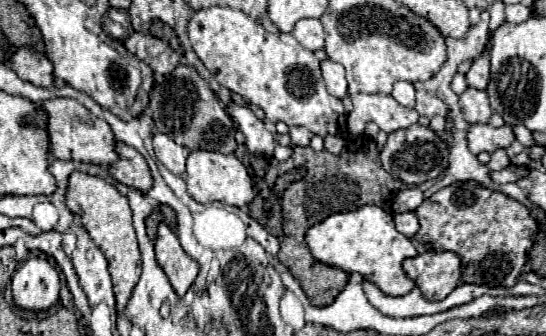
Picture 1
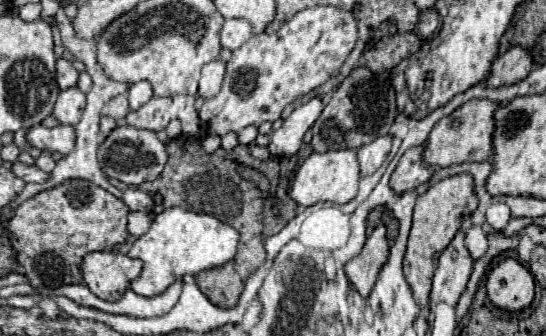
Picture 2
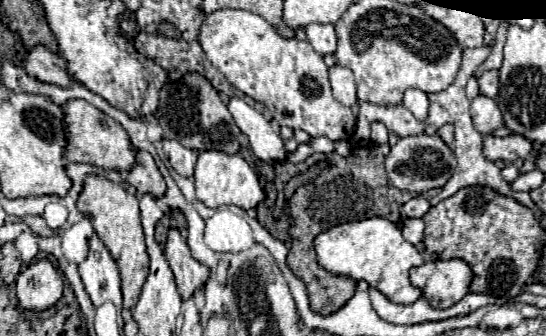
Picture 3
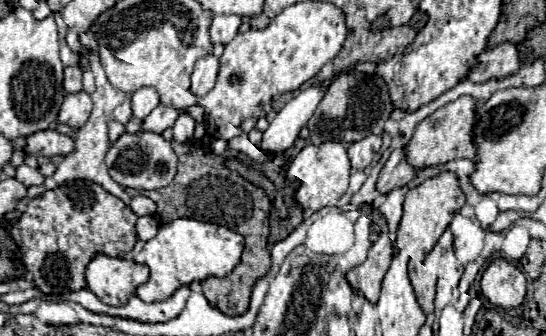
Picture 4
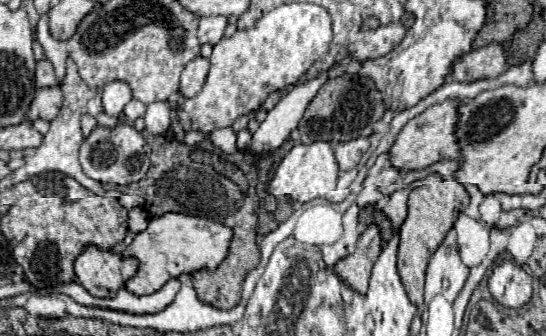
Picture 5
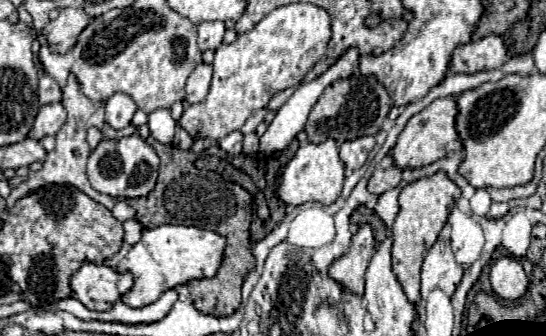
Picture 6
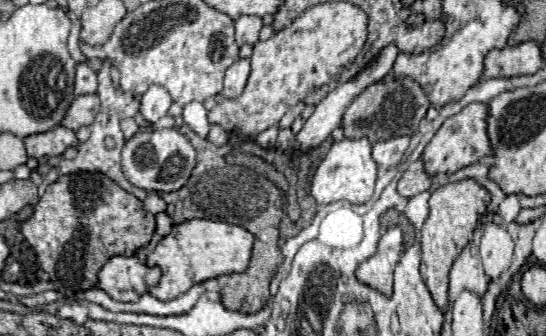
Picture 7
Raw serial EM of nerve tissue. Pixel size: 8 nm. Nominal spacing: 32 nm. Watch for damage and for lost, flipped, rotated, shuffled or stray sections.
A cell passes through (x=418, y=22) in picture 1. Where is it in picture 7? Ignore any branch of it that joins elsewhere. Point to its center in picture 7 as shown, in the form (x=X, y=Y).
(x=177, y=42)

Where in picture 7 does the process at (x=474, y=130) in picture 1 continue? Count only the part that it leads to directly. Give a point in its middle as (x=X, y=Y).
(x=52, y=144)

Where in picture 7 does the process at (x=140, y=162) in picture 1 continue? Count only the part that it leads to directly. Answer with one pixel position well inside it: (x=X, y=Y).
(x=414, y=181)

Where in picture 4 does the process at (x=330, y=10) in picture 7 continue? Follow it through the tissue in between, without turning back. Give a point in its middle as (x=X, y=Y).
(x=259, y=65)

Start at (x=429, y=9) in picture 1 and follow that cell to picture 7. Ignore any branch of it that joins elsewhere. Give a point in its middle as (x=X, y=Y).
(x=98, y=23)

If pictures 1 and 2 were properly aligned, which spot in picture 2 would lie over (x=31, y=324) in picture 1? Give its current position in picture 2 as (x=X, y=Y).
(x=514, y=324)

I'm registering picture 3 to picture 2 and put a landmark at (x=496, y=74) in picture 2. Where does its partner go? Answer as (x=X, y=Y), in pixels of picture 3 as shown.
(x=58, y=74)

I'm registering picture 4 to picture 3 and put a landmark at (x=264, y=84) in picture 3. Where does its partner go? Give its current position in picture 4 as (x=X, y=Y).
(x=282, y=75)

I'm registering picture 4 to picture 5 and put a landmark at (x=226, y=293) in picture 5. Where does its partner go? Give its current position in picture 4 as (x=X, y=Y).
(x=236, y=302)

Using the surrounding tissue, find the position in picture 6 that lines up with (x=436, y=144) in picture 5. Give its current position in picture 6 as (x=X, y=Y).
(x=442, y=138)

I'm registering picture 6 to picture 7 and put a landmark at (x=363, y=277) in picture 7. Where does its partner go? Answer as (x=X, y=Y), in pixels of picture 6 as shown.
(x=334, y=277)

